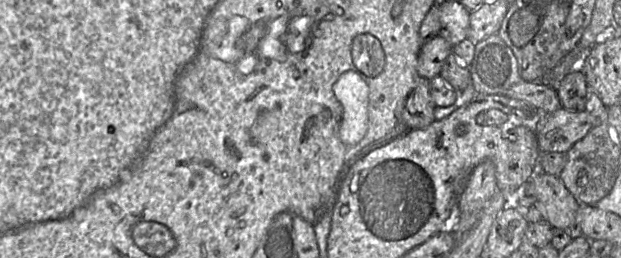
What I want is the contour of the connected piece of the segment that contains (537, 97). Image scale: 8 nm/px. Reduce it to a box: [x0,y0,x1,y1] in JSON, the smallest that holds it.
[500,81,562,112]

